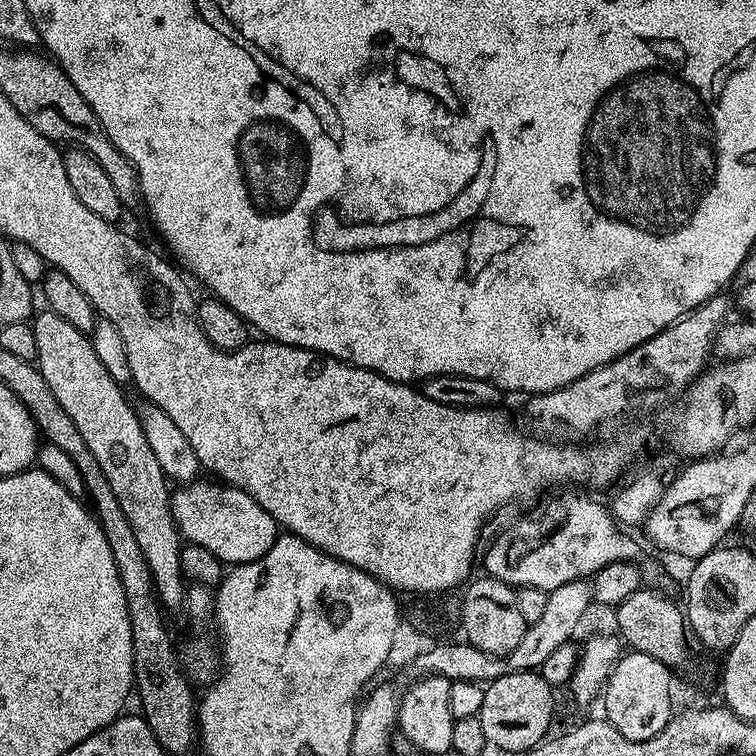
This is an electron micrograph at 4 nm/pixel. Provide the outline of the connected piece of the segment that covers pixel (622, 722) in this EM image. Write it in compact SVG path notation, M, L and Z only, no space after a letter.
M627 651L620 657L602 690L605 719L624 738L646 741L660 733L674 715L670 702L670 682L673 678L668 665L653 655Z

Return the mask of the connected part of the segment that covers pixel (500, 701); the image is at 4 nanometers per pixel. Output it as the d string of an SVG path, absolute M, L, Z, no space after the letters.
M539 671L511 672L502 678L491 681L484 689L482 710L479 717L482 722L482 731L486 734L489 745L494 749L501 748L504 752L523 754L526 750L536 747L549 735L548 727L552 724L552 711L556 708L553 688L548 685L546 678L542 678Z

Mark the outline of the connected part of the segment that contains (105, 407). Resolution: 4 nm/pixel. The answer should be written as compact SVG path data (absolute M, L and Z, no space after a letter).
M37 311L31 321L34 342L38 342L34 363L58 405L78 426L83 441L106 474L149 564L160 604L168 610L183 609L186 581L180 561L182 535L172 513L173 493L168 490L170 481L162 466L158 466L158 458L154 458L154 450L150 450L150 442L146 442L146 434L142 434L137 409L132 409L131 402L124 397L125 389L106 374L106 366L102 366L98 354L94 354L91 339L85 333L74 330L74 326L70 326L70 322L57 312L43 311Z

